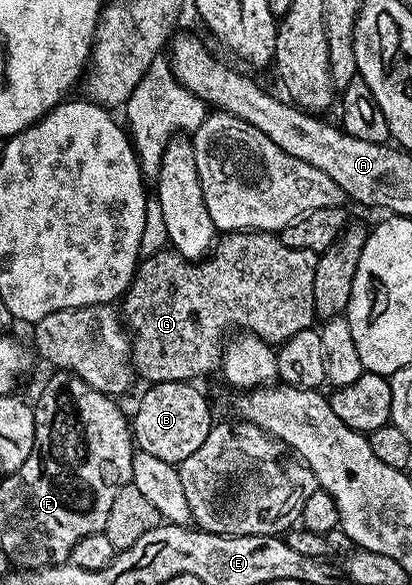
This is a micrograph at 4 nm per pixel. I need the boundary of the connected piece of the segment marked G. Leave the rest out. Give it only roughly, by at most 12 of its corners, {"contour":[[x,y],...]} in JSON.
{"contour":[[224,234],[142,256],[119,301],[145,383],[216,374],[234,332],[314,324],[318,254]]}

